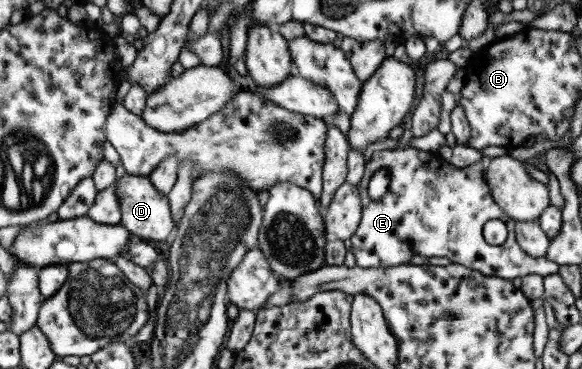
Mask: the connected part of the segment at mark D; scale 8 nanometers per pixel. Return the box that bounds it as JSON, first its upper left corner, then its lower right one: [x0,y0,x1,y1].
[114,173,174,242]

